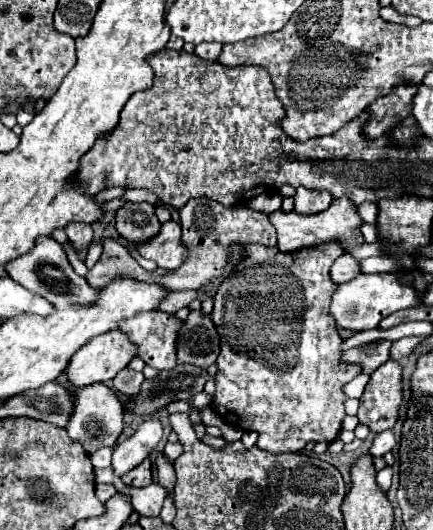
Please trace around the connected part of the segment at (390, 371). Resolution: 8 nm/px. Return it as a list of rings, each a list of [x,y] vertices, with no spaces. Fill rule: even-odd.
[[[386,361],[370,375],[364,395],[360,397],[358,419],[360,419],[360,423],[368,425],[370,431],[374,431],[374,433],[392,429],[392,425],[396,423],[396,417],[398,417],[400,403],[402,403],[402,367],[398,361]]]

